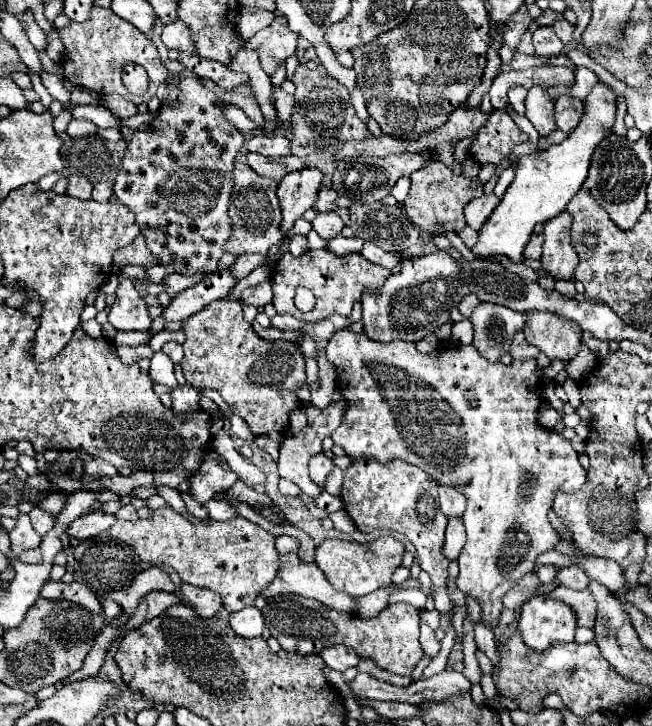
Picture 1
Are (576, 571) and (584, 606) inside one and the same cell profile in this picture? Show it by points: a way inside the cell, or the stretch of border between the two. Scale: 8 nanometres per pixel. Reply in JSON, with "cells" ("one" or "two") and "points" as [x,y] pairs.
{"cells":"two","points":[[560,585],[567,586],[569,589],[572,590],[582,591],[587,589]]}

